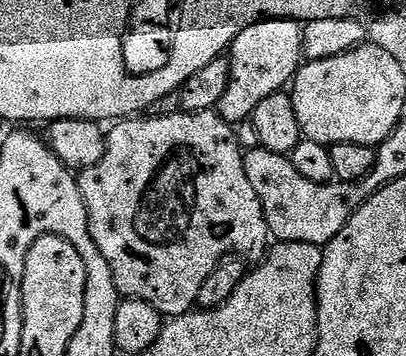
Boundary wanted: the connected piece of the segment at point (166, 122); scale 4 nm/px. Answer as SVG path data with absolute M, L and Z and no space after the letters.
M218 111L213 112L184 112L169 114L168 117L155 117L150 114L140 115L138 118L124 118L110 125L107 132L105 154L97 166L89 166L78 173L77 179L81 198L87 207L89 218L89 234L101 250L105 262L109 262L109 270L113 270L113 282L117 286L120 297L128 300L149 302L164 318L184 316L186 312L196 307L197 290L201 290L201 282L213 274L213 270L223 261L224 256L238 254L243 258L251 255L262 257L268 251L269 233L265 214L261 206L261 198L257 198L257 190L249 183L249 174L245 174L245 152L239 147L239 140L235 136L235 129L226 120L219 117Z

